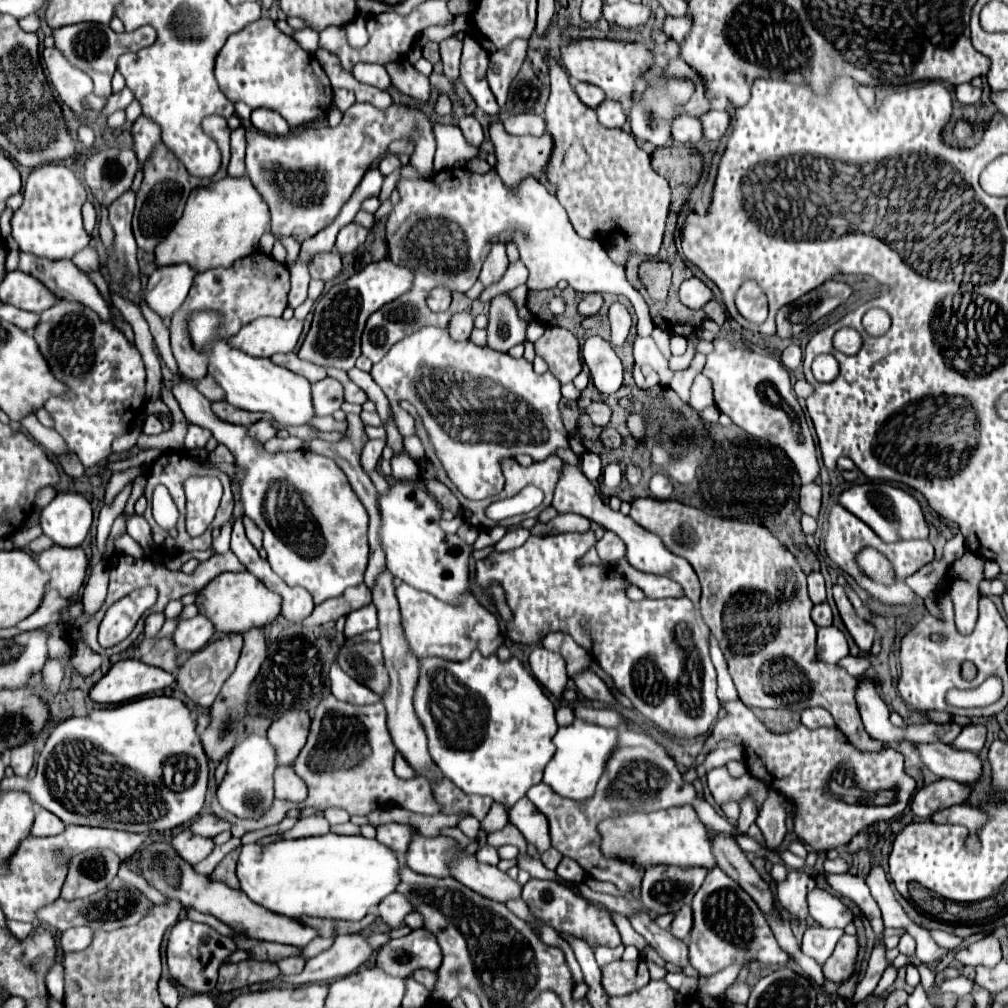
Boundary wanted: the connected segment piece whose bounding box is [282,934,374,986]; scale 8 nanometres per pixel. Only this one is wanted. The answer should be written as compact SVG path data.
M362 934L338 936L328 950L306 962L302 974L282 976L282 980L294 986L302 986L310 982L332 982L336 978L344 978L356 972L364 962L368 962L372 954L374 948L368 944L366 936Z

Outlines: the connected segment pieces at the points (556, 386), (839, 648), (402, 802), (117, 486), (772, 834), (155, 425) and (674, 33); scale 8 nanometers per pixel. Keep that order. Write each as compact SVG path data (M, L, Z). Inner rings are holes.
M426 326L406 336L404 340L394 344L378 364L372 366L370 374L388 396L390 404L408 400L418 410L434 452L442 462L450 482L468 500L484 500L502 492L502 458L528 454L534 460L544 460L546 456L554 454L556 448L568 446L568 434L558 412L560 382L550 372L540 376L524 358L516 360L510 354L496 352L488 346L476 346L470 340L454 342L448 336L446 328Z
M836 626L818 628L818 658L836 664L844 656L848 656L848 642L844 632L840 632Z
M334 696L324 698L318 708L316 714L312 718L312 726L310 726L310 736L306 746L302 748L302 752L298 754L296 762L294 762L294 772L306 782L308 786L308 798L300 804L288 802L288 800L274 800L272 808L260 818L260 820L248 820L246 826L250 826L250 830L258 830L258 828L266 828L266 826L274 826L278 824L290 808L318 808L318 810L326 810L326 808L342 808L346 810L350 816L366 816L370 812L374 812L380 804L380 808L404 808L410 812L418 812L418 814L438 814L440 806L432 796L432 788L426 782L408 782L408 780L400 780L392 766L394 766L394 744L390 744L390 732L386 732L386 708L382 702L370 704L370 706L354 706L348 702L340 702Z
M130 468L130 470L124 470L124 472L114 472L110 476L110 480L106 482L106 494L104 494L104 504L112 504L116 494L130 482L134 480L136 476L140 476L140 468Z
M770 790L770 796L764 802L764 806L756 818L756 824L764 836L768 850L778 850L786 836L786 826L784 826L786 812L782 810L782 800L784 798L778 792Z
M148 415L144 425L142 425L142 431L146 432L146 434L160 434L163 432L163 425L159 416Z
M690 16L684 18L666 18L664 22L664 32L668 34L668 38L682 42L686 38L686 32L690 32Z

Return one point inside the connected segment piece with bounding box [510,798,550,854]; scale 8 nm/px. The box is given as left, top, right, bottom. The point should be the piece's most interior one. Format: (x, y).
(533, 824)

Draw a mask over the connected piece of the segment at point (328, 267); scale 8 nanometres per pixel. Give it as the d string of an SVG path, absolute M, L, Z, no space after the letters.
M330 250L330 252L318 252L310 258L308 262L308 270L310 270L310 276L312 278L318 278L318 280L332 280L340 274L342 270L342 262L340 262L340 254L336 250Z

